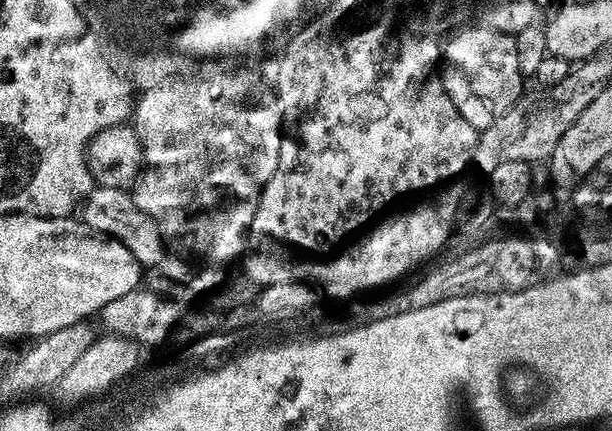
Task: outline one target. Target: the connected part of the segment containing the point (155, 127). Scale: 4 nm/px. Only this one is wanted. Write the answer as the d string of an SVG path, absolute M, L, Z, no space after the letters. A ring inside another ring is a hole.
M197 59L192 62L191 68L186 72L186 77L178 77L178 75L172 75L169 78L165 78L162 83L156 85L156 87L151 87L150 90L142 92L140 96L136 98L135 104L133 106L133 115L131 118L131 124L133 130L137 132L137 139L141 144L141 160L143 162L144 168L142 168L136 182L135 190L132 194L133 202L139 207L139 211L143 211L149 216L150 219L157 224L157 228L161 231L162 238L169 239L169 237L174 237L177 241L182 241L185 245L190 245L195 252L198 253L198 258L204 259L209 263L225 263L221 261L233 261L242 256L243 250L245 248L245 242L247 240L247 234L249 231L249 224L251 219L255 215L255 207L257 206L257 197L263 191L263 187L267 183L267 179L271 179L271 171L275 171L275 163L277 162L277 152L279 151L279 143L281 142L281 108L277 102L276 92L266 82L263 80L261 74L252 69L232 69L229 65L224 65L224 60L221 59Z

